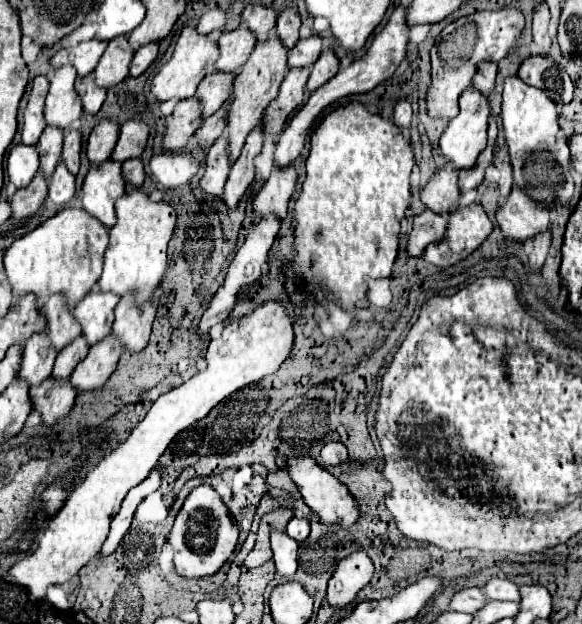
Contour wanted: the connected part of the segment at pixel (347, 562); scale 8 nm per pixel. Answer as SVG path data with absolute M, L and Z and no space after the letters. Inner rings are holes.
M352 552L342 558L328 580L328 602L336 608L348 606L356 594L372 580L374 564L366 552Z

